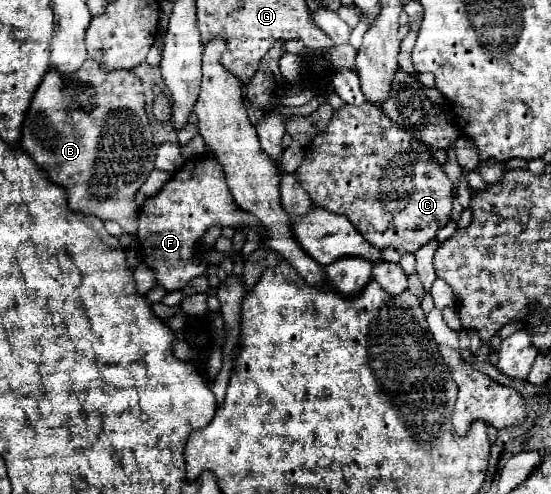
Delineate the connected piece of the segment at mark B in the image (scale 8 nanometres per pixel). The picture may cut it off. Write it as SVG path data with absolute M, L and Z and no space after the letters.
M92 59L76 71L74 79L62 79L58 73L48 71L28 109L20 147L48 173L48 179L54 185L66 189L66 199L74 213L86 213L100 221L116 221L124 233L136 235L138 207L134 195L154 169L156 145L152 143L152 127L144 109L142 83L132 71L106 73Z

